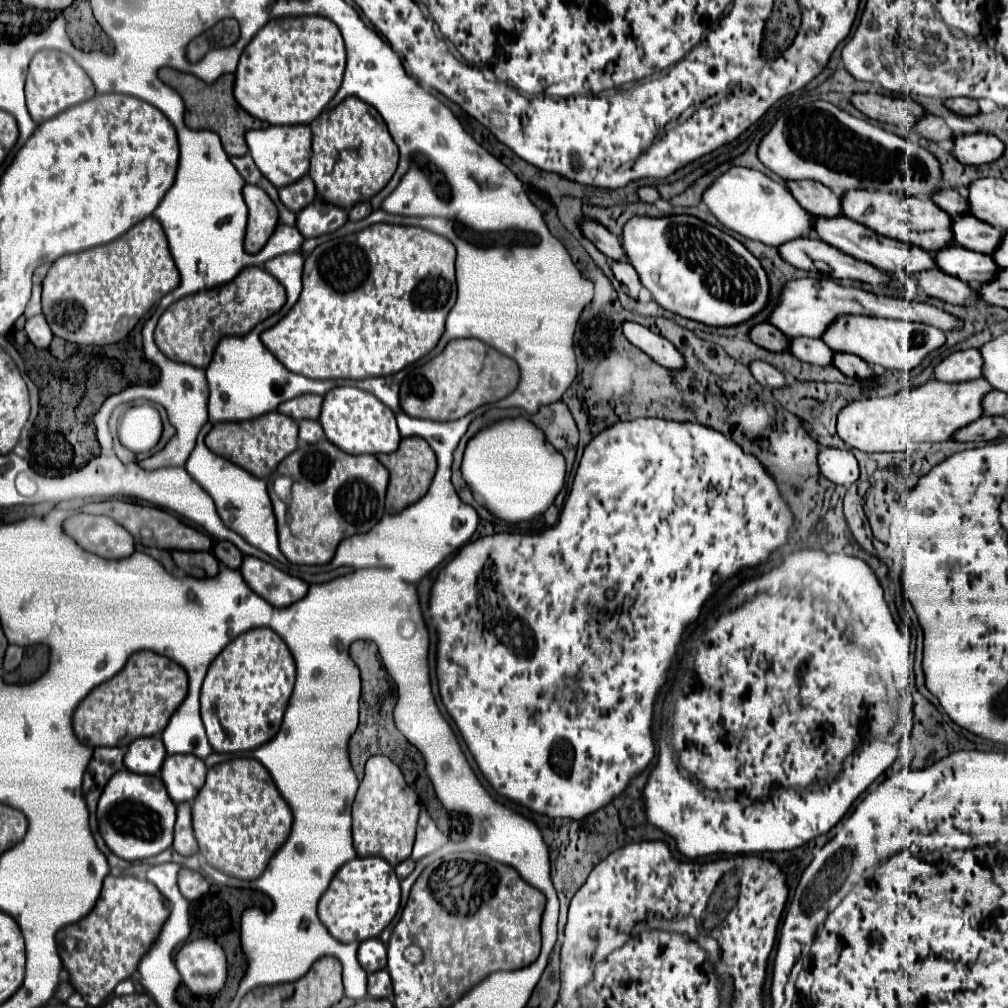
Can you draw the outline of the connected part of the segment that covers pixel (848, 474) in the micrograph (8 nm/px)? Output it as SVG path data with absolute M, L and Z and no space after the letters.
M820 447L818 467L822 475L836 485L850 487L858 479L858 461L848 449Z

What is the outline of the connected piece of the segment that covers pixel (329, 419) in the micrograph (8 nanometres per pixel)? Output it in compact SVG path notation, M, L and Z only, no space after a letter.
M334 387L324 395L320 425L328 441L332 441L344 453L360 455L360 453L392 453L400 443L400 431L396 427L394 413L372 393L366 393L358 387Z

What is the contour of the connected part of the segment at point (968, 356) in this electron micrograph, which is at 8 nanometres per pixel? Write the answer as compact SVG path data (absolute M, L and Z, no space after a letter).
M964 349L950 353L946 359L942 359L934 367L934 379L936 381L948 381L948 383L958 383L958 381L970 381L978 379L982 371L982 357L978 349Z

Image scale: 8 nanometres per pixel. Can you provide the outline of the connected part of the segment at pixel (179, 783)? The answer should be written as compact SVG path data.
M168 755L162 765L162 781L174 803L192 801L206 779L206 765L196 755Z

